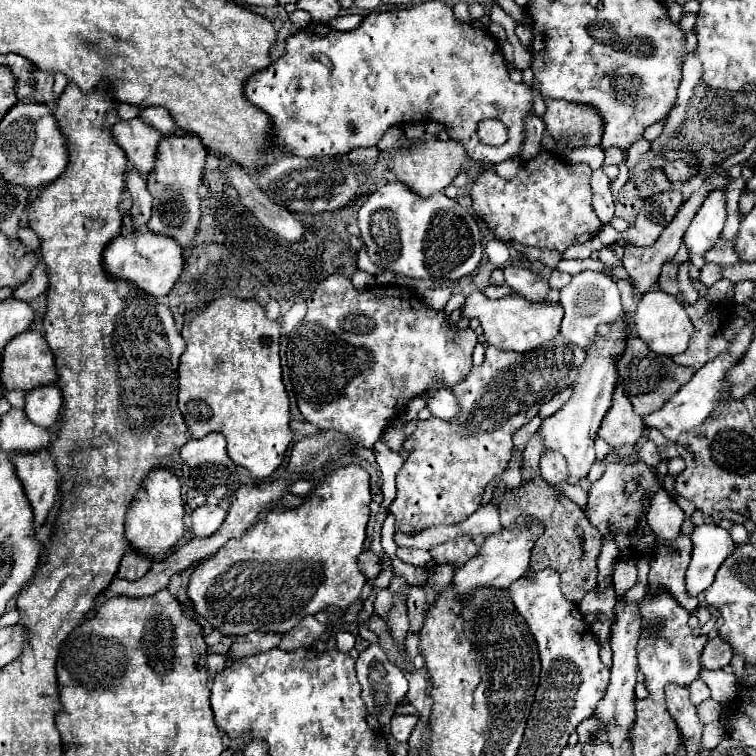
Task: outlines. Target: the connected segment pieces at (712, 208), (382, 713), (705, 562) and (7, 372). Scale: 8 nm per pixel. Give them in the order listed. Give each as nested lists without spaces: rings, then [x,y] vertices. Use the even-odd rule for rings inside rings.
[[[715,190],[705,198],[703,206],[695,214],[683,236],[689,254],[703,256],[705,252],[709,252],[715,246],[723,230],[723,224],[725,224],[725,192]]]
[[[371,644],[357,658],[357,680],[361,684],[361,690],[363,690],[361,698],[365,700],[369,714],[379,722],[381,728],[389,726],[389,720],[393,718],[397,706],[405,700],[405,694],[407,694],[407,680],[405,680],[403,672],[387,660],[387,656],[379,648],[379,644]]]
[[[717,524],[697,526],[691,534],[691,540],[693,554],[687,568],[685,584],[687,594],[697,596],[713,584],[717,568],[735,550],[735,542],[731,540],[729,532]]]
[[[27,330],[27,332],[15,336],[7,344],[7,348],[3,352],[3,362],[1,362],[1,382],[3,382],[3,386],[7,386],[7,390],[29,392],[29,390],[39,388],[39,386],[55,384],[57,378],[59,376],[57,376],[57,370],[55,370],[53,354],[49,350],[47,340],[41,336],[41,332]]]

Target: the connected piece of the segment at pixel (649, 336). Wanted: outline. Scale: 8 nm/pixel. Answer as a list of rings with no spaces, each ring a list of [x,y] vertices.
[[[649,290],[643,294],[639,302],[639,308],[635,314],[635,330],[637,330],[637,336],[645,340],[645,344],[651,348],[651,352],[663,354],[663,356],[675,356],[687,348],[689,336],[693,332],[693,324],[675,296],[661,290]]]

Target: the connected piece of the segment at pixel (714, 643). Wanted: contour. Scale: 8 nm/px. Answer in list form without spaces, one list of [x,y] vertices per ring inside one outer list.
[[[715,636],[713,640],[707,642],[703,656],[701,656],[701,664],[707,670],[717,670],[717,668],[729,666],[731,658],[733,658],[731,646],[725,640],[719,640],[719,636]]]

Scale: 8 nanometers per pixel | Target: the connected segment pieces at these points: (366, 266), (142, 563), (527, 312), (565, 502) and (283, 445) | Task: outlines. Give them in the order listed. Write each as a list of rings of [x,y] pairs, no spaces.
[[[359,250],[357,256],[359,256],[359,258],[357,258],[357,266],[359,266],[361,270],[365,270],[365,272],[369,272],[369,274],[373,274],[373,276],[381,272],[381,270],[379,270],[371,260],[369,260],[369,256],[367,256],[365,250]]]
[[[127,550],[127,554],[123,556],[121,564],[119,564],[119,572],[117,578],[127,578],[127,580],[137,580],[141,576],[147,574],[149,566],[153,564],[151,558],[135,552],[135,550]]]
[[[475,290],[473,294],[467,296],[467,302],[463,306],[463,316],[477,318],[481,322],[487,344],[499,350],[527,352],[559,334],[563,310],[559,308],[559,302],[529,302],[529,300],[523,300],[523,296],[519,294],[491,300],[491,298],[485,298],[481,290]]]
[[[535,474],[531,480],[523,480],[519,488],[507,492],[499,504],[499,512],[501,526],[505,528],[511,528],[513,518],[519,514],[531,514],[545,522],[545,534],[535,542],[527,574],[553,568],[559,572],[563,596],[575,604],[597,584],[597,558],[601,552],[603,536],[595,526],[589,524],[585,512],[575,502],[561,496],[551,484],[547,484],[541,474]]]
[[[225,296],[211,302],[205,310],[191,314],[183,324],[183,338],[187,350],[179,362],[179,410],[187,422],[189,434],[193,438],[203,438],[211,432],[223,434],[227,452],[237,466],[247,468],[257,480],[269,478],[281,466],[293,440],[289,428],[289,396],[279,360],[281,326],[265,316],[265,308],[259,302]]]

